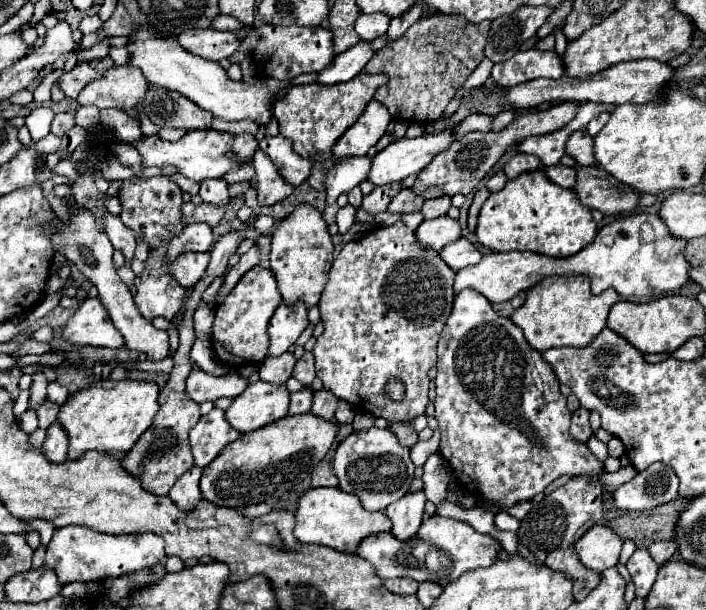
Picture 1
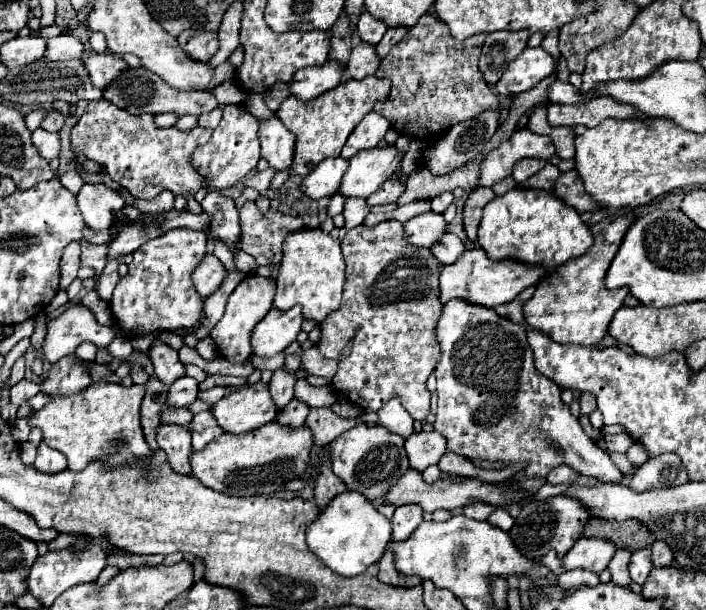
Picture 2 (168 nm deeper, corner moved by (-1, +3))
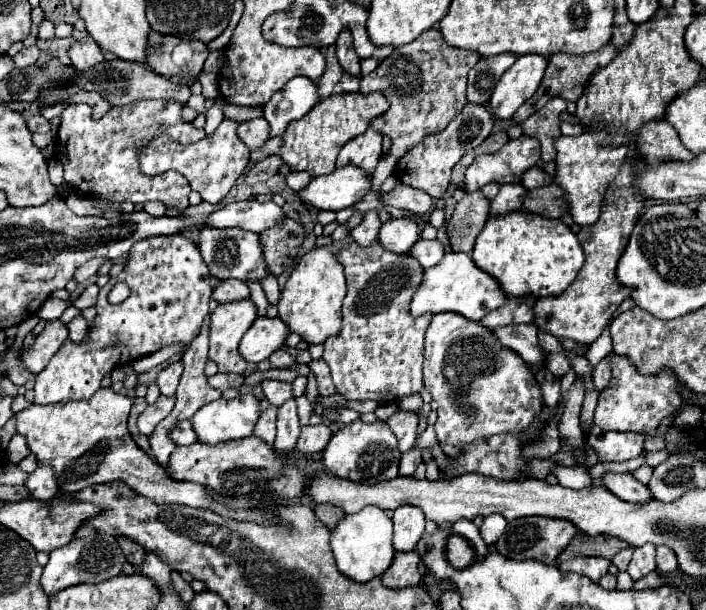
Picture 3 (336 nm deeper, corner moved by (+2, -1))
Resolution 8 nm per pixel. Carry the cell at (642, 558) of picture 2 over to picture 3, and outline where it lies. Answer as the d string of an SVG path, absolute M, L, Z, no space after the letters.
M644 544L640 548L634 548L634 556L628 566L628 574L632 576L632 580L644 578L646 574L650 574L656 568L654 552L656 552L656 548L652 544Z

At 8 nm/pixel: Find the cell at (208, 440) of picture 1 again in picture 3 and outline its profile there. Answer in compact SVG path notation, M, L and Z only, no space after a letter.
M184 420L180 422L174 430L172 430L172 440L176 442L176 446L190 446L190 444L196 444L198 442L198 436L196 436L196 430L192 426L190 420Z

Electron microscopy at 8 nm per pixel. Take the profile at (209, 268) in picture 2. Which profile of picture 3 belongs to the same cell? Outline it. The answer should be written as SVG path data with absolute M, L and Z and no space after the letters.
M228 278L228 280L216 280L216 286L212 288L212 298L222 304L222 302L232 302L232 300L242 300L248 298L250 290L244 282Z

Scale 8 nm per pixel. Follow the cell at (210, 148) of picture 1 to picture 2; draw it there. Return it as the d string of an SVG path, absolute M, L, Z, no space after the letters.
M95 100L87 104L85 114L71 130L71 150L97 162L111 180L119 182L133 198L151 200L163 190L169 190L175 196L197 194L203 186L203 178L191 166L189 154L209 138L209 128L197 126L187 132L177 128L159 128L151 114L129 114L107 100Z

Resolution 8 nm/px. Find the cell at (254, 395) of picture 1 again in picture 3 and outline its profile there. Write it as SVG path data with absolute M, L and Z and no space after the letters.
M240 394L234 400L218 398L192 416L200 442L220 444L250 436L260 416L260 402L254 394Z

